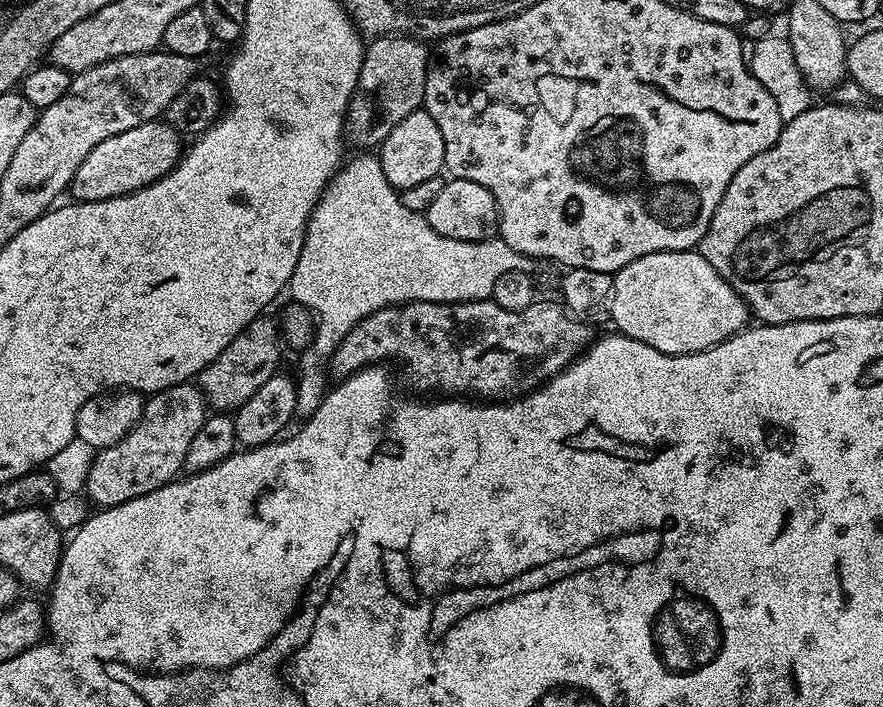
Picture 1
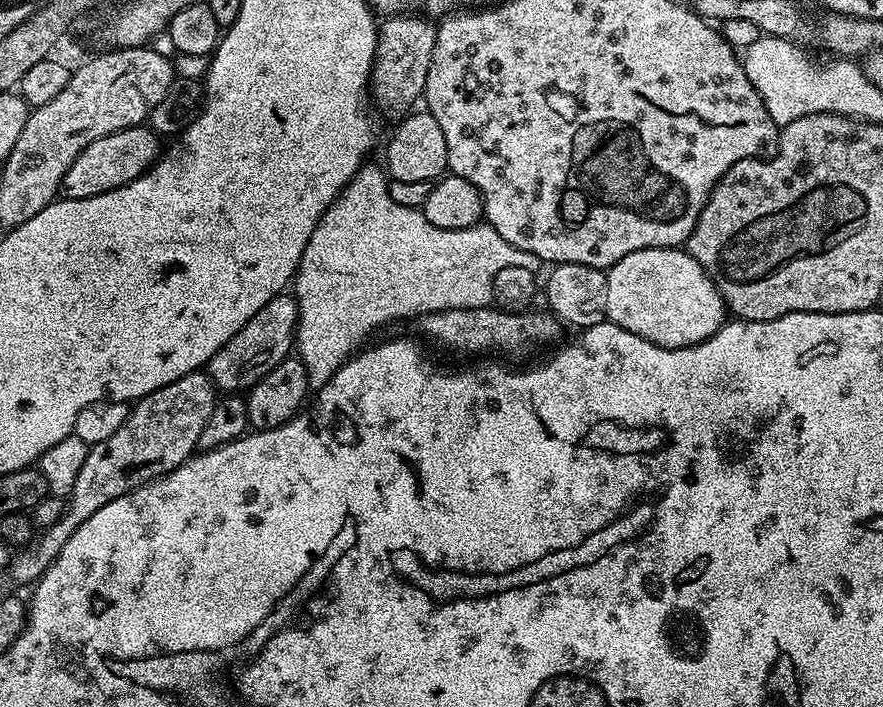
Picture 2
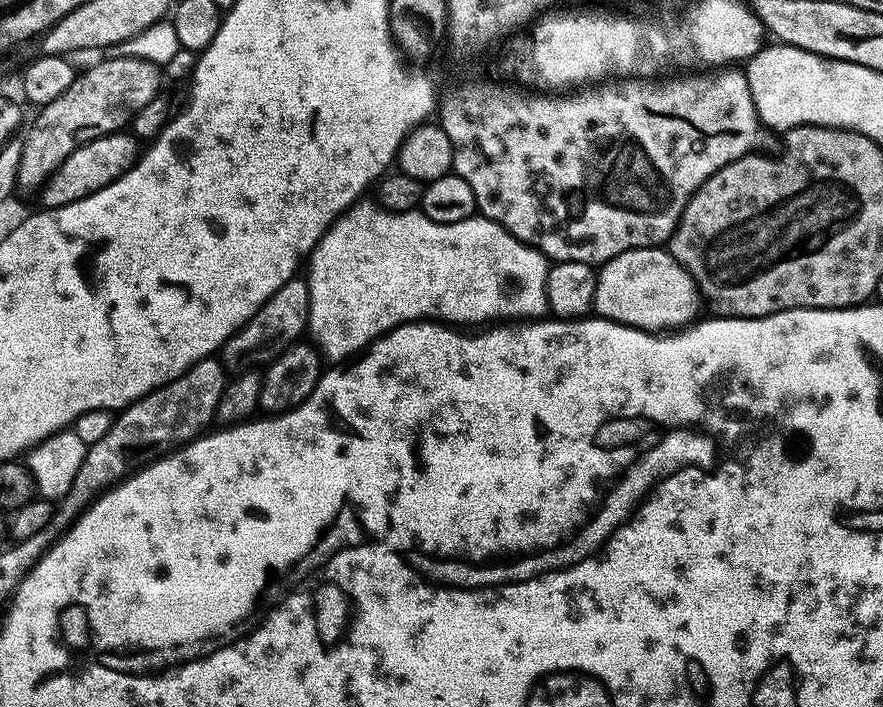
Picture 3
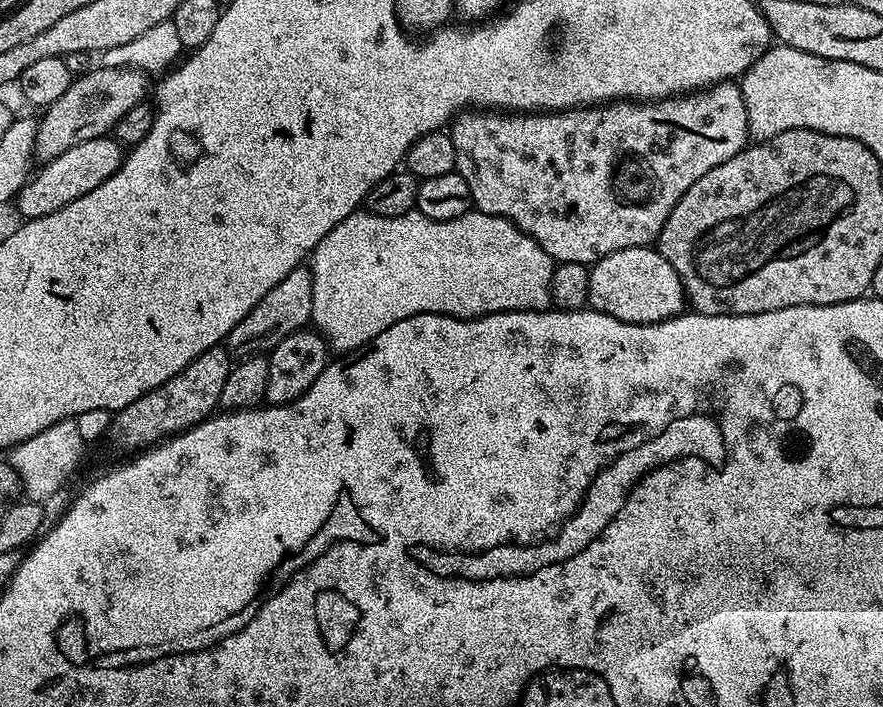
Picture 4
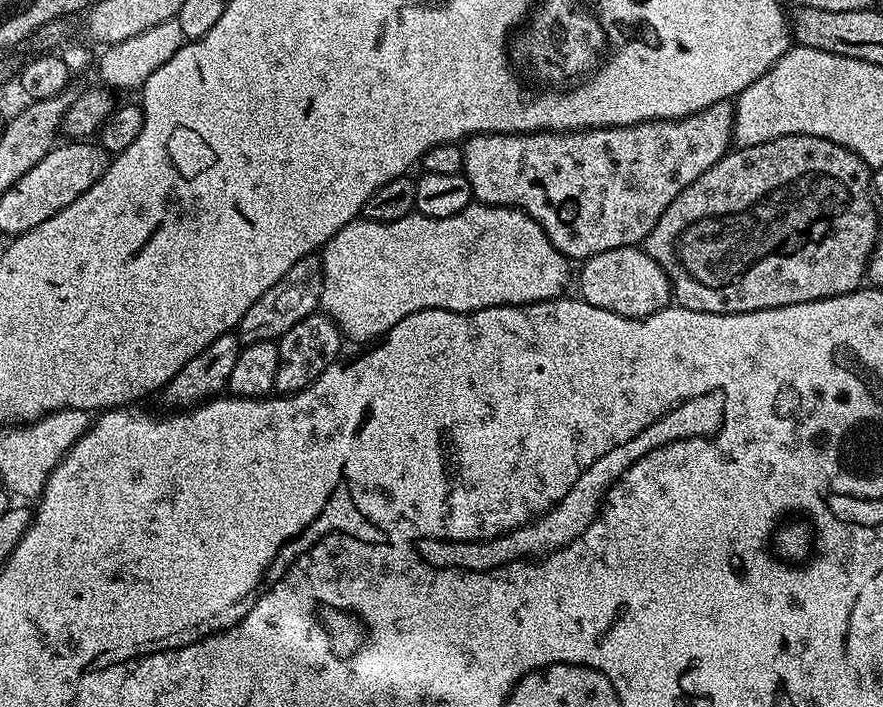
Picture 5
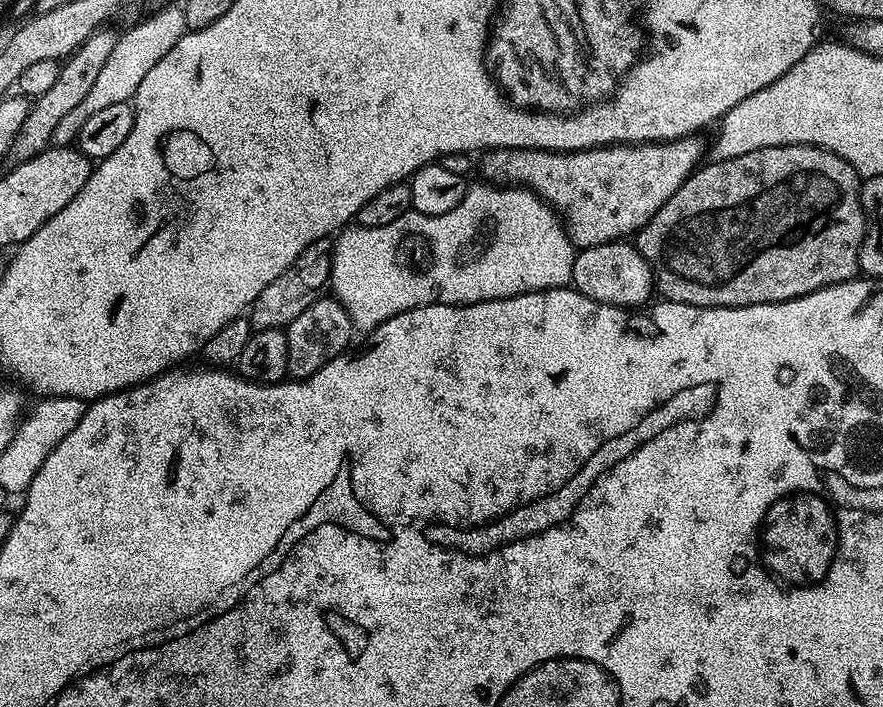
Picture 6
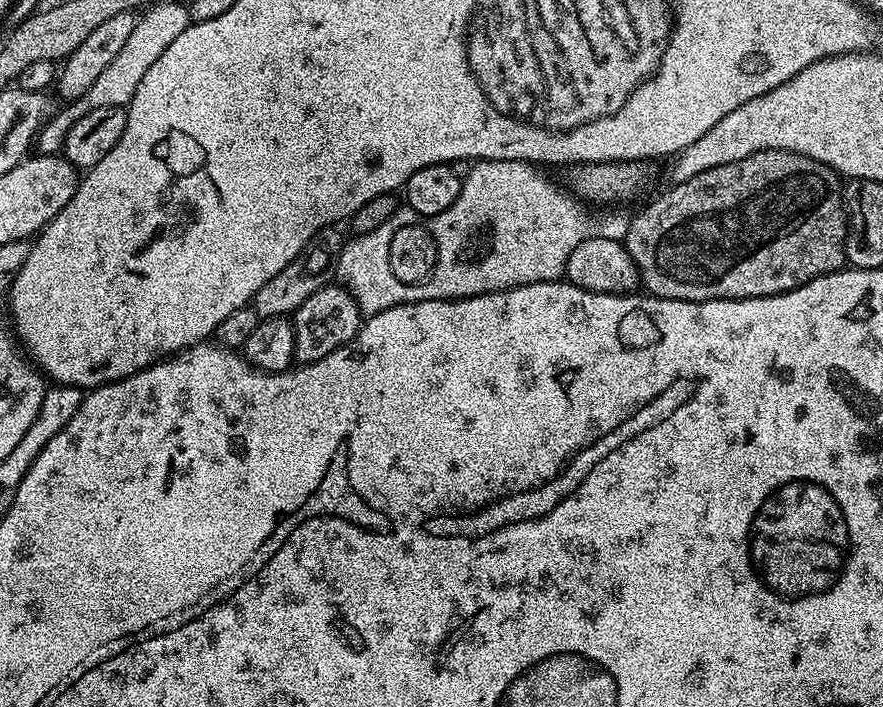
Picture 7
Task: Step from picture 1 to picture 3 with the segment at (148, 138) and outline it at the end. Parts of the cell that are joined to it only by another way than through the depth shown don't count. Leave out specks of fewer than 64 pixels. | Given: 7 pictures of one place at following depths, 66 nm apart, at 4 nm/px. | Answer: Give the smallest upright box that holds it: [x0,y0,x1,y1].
[42,130,138,208]

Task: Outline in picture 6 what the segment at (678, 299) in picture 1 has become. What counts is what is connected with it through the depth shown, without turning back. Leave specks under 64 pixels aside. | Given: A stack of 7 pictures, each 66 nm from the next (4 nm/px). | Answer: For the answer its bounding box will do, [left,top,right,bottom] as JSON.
[570,240,654,310]

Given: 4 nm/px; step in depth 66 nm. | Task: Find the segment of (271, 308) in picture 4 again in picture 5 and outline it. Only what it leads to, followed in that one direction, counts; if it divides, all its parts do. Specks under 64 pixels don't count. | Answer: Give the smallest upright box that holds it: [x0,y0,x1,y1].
[238,255,324,345]

